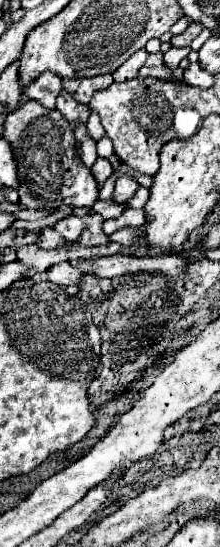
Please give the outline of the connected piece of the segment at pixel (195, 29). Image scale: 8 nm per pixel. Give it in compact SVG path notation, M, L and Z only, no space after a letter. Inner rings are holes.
M193 22L183 34L173 36L173 38L171 38L171 44L173 44L173 46L189 46L189 44L201 34L201 30L203 30L203 24L201 24L201 22Z

